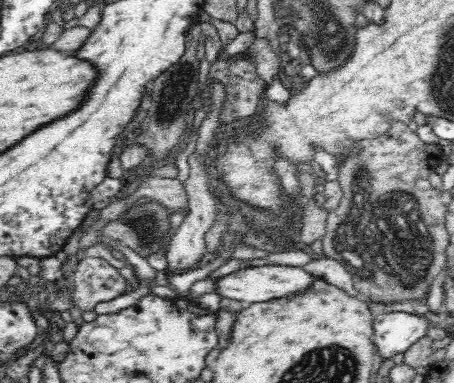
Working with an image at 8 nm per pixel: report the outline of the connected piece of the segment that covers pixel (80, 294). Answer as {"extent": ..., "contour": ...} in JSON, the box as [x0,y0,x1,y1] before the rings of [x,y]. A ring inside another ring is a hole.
{"extent":[71,257,127,312],"contour":[[[82,257],[71,280],[71,300],[81,312],[92,312],[98,302],[124,294],[127,283],[104,258],[94,257]]]}

